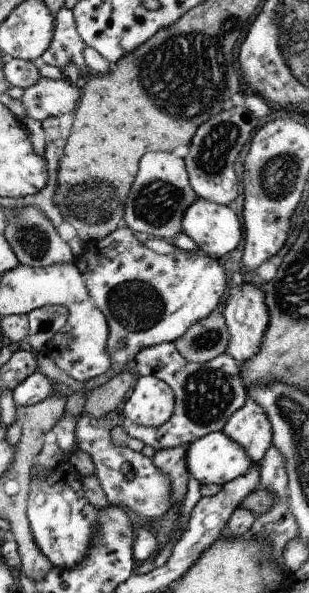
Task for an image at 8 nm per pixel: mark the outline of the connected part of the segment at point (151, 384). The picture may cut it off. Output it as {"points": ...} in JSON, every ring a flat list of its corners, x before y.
{"points":[[142,375,129,392,120,414,135,424,155,428,164,425,173,411,171,387,153,375]]}

